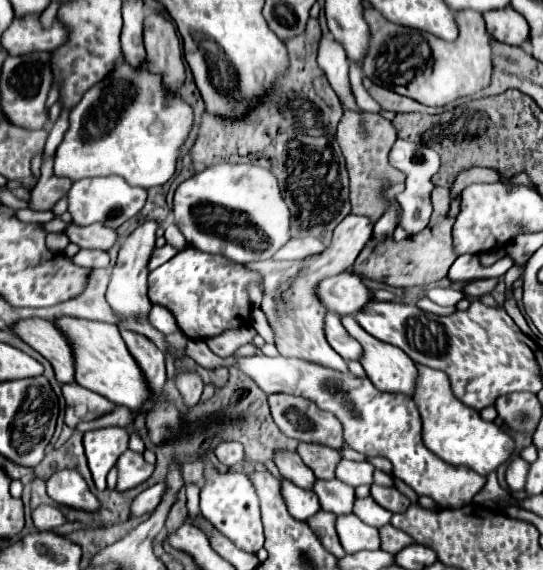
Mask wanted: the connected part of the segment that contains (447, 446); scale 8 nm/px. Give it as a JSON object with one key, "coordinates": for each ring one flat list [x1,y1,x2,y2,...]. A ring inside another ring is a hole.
{"coordinates":[[418,366,418,394,414,396,414,402,420,408,422,416,422,440,430,450,444,458,448,464,468,466,480,476,488,476,490,472,496,472,502,464,508,462,512,456,512,450,516,448,514,438,510,438,502,428,498,428,494,422,486,422,480,418,478,410,464,406,450,388,450,378,434,368]]}

